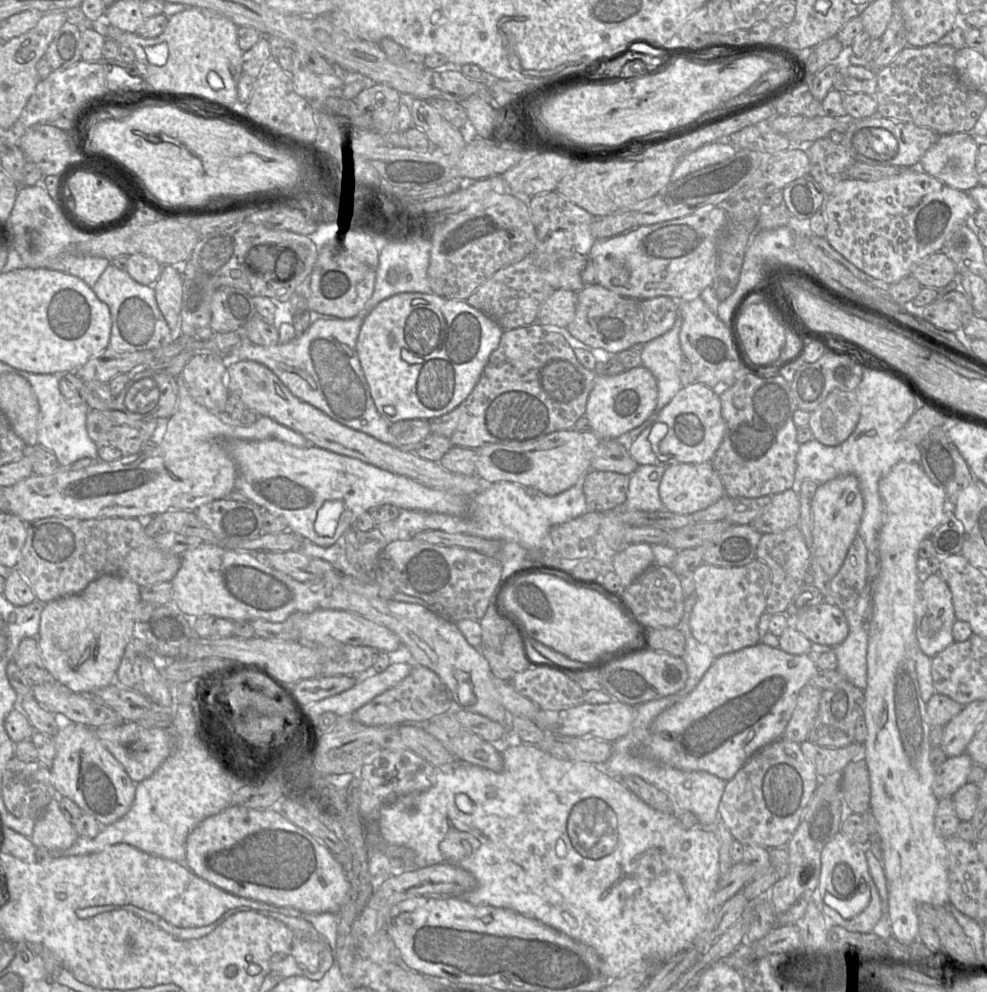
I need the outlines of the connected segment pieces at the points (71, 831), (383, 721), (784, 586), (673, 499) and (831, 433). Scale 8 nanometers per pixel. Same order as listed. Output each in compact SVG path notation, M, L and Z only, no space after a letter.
M57 796L53 798L45 810L45 813L35 822L31 840L36 847L42 847L48 850L65 850L73 846L79 838L74 826L65 818L60 809L59 797L64 796Z
M416 665L397 685L373 698L351 716L365 726L423 724L434 716L452 711L452 697L439 676L427 667Z
M798 526L780 533L762 534L756 558L765 562L771 570L771 589L766 601L766 612L770 615L786 614L790 601L804 585L804 575L810 569L810 551Z
M711 462L677 463L666 467L659 485L659 495L669 512L691 515L722 498L725 488Z
M833 390L810 412L809 428L813 438L826 446L837 446L854 431L860 418L855 391Z

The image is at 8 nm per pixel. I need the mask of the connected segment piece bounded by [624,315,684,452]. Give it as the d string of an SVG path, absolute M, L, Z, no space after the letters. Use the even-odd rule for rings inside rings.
M680 315L674 325L663 335L647 342L641 351L642 365L649 369L657 380L658 400L653 415L641 425L624 435L624 445L628 449L681 389L680 365L684 359L679 333L682 325Z

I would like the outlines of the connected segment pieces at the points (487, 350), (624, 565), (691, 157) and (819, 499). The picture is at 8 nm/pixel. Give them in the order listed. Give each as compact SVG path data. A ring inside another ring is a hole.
M403 292L381 301L366 316L356 343L357 355L378 413L381 416L385 414L395 422L410 419L432 420L449 413L469 396L477 384L491 353L499 345L503 331L497 322L471 307L466 300L447 299L433 293ZM386 406L393 406L396 409L393 416L386 413L384 409Z
M635 543L625 545L613 558L612 570L626 588L655 563L651 545Z
M718 140L686 153L681 157L673 170L670 182L675 182L692 172L729 159L735 154L736 150L730 141Z
M843 475L820 484L811 500L813 518L814 557L830 577L843 565L849 547L858 535L864 511L864 501L856 476Z

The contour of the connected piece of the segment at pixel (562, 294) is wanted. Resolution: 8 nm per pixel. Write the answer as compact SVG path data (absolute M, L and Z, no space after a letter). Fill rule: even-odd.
M557 289L541 305L537 322L545 327L567 327L574 319L576 305L576 292Z

